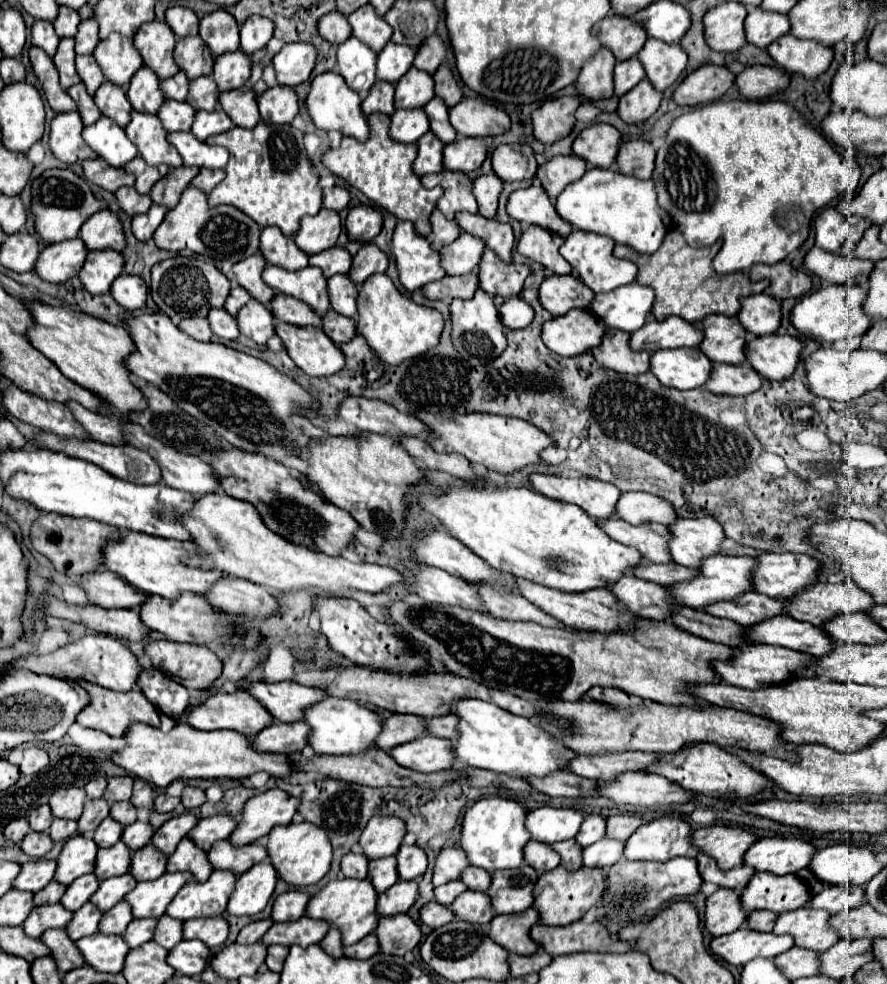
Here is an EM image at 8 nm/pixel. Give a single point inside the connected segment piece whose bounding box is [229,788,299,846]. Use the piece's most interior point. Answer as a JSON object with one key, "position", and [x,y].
{"position":[272,808]}

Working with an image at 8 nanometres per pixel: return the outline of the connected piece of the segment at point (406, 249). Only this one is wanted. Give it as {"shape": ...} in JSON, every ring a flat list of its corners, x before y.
{"shape":[[397,222,391,238,391,254,395,256,399,282,409,292,445,276,439,266,439,254,429,246,427,238,415,234,411,222]]}

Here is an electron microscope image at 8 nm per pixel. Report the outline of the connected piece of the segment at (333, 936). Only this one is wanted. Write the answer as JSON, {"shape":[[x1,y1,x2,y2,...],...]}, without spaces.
{"shape":[[335,926,329,928,329,932,325,934,325,938,319,942,319,946,321,946,329,956,333,956,333,958,341,958,341,956,343,956,341,934,339,934,339,930,335,930]]}

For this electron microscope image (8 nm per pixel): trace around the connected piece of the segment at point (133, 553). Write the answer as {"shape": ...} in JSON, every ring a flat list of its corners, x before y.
{"shape":[[123,532,119,544,109,544,103,548,105,556,105,568,125,578,131,586,151,594,151,596,163,596,169,600,177,600,183,592,193,594,207,594,211,586,221,578,223,574,219,570,201,570,191,568,183,562,183,556,193,556,197,552,197,546,193,542,179,542,149,534,135,534,135,532]]}

